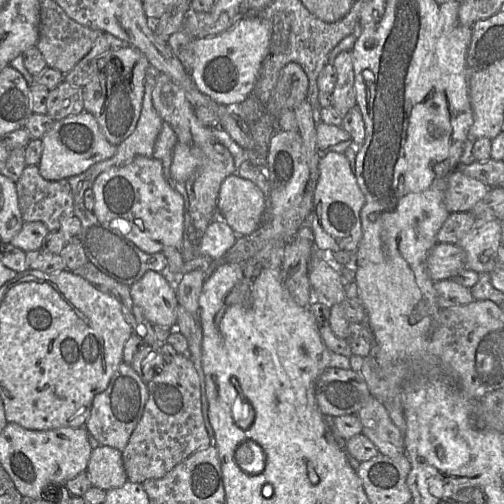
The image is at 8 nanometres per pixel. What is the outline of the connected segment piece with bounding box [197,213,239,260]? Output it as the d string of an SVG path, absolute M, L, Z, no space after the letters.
M218 213L200 238L197 255L218 259L234 245L238 237Z

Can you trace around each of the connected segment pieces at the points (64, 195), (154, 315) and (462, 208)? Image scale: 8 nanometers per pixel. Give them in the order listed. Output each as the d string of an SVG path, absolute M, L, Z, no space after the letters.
M36 165L27 166L16 182L19 207L24 222L40 221L50 232L58 231L63 222L74 215L71 186L67 179L50 181L44 179Z
M148 270L130 285L130 295L143 316L153 325L177 327L178 299L173 287L162 273Z
M455 170L447 178L445 207L449 213L470 212L490 190L488 185Z

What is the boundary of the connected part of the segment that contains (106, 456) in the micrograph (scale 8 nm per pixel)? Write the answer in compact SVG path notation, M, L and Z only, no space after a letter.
M99 445L91 451L86 474L92 486L108 491L127 482L122 452L110 446Z

